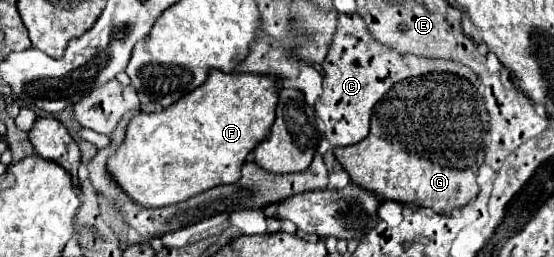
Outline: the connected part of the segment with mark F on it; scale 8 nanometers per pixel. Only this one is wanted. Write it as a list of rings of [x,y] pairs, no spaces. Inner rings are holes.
[[[212,70],[210,78],[198,86],[198,90],[192,90],[190,94],[182,96],[178,102],[174,102],[172,106],[164,108],[162,112],[152,112],[154,116],[148,116],[148,114],[138,114],[130,120],[128,128],[126,128],[126,134],[124,134],[124,142],[116,148],[116,152],[110,156],[108,164],[106,164],[106,172],[110,174],[110,178],[124,190],[124,194],[128,198],[132,198],[136,204],[144,206],[144,208],[164,208],[164,206],[172,206],[172,204],[178,204],[178,202],[184,202],[196,194],[202,194],[214,186],[222,186],[222,184],[234,184],[240,180],[240,168],[248,156],[250,150],[256,148],[258,142],[262,142],[268,132],[270,132],[270,126],[274,122],[274,116],[276,116],[276,104],[278,104],[278,94],[276,94],[276,88],[274,88],[276,80],[270,78],[270,76],[254,76],[254,74],[222,74],[218,70]]]

